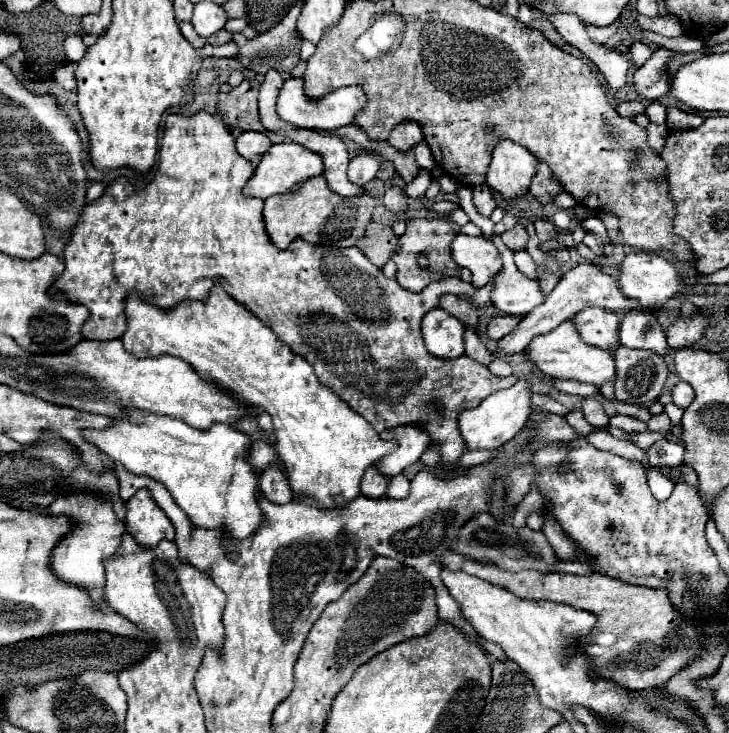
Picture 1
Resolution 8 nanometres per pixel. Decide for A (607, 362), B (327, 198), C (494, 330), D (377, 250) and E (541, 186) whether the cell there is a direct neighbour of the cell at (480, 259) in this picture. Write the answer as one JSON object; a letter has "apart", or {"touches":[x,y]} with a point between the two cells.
{"A":"apart","B":"apart","C":"apart","D":"apart","E":"apart"}

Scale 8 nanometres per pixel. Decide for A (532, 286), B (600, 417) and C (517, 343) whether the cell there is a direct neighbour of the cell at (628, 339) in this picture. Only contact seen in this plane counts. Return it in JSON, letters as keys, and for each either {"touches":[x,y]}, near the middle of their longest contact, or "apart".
{"A":"apart","B":"apart","C":{"touches":[633,308]}}

